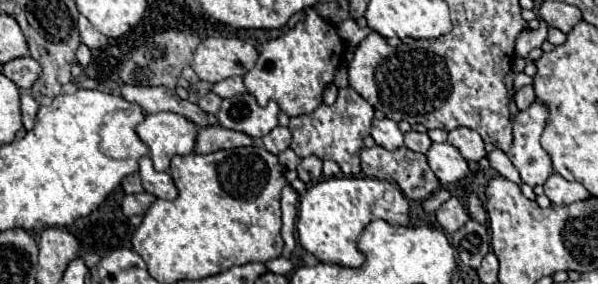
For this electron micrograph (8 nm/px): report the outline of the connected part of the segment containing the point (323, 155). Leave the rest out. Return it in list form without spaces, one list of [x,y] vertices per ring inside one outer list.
[[[351,87],[339,89],[339,97],[333,105],[319,105],[313,113],[293,117],[289,121],[289,129],[293,135],[291,149],[303,159],[309,155],[317,155],[319,159],[335,161],[347,177],[361,175],[361,159],[359,153],[363,149],[363,139],[371,133],[373,107]]]

